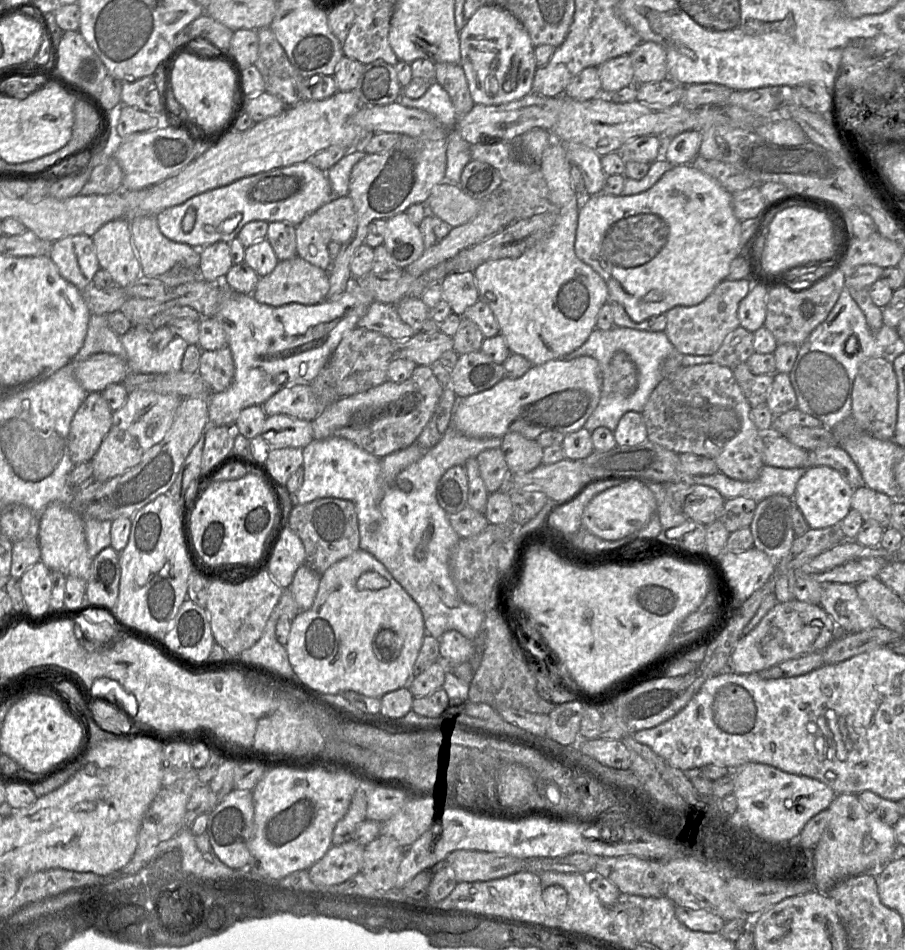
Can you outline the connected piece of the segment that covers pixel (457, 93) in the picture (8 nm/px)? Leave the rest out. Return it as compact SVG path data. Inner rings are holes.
M435 63L435 81L449 94L455 109L456 122L474 107L467 79L460 64Z

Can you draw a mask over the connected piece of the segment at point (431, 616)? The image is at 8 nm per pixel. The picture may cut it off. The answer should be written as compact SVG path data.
M451 424L438 444L426 450L417 462L400 472L393 483L386 484L381 473L380 459L358 447L354 442L337 437L313 440L303 448L304 481L294 495L295 503L304 505L320 498L339 498L353 502L358 518L360 549L379 560L419 605L427 635L440 639L445 632L456 630L468 640L474 641L482 631L485 613L482 609L464 602L452 580L450 556L460 537L452 528L448 514L437 501L436 488L439 480L449 468L464 465L468 459L476 458L484 450L500 448L501 443L500 437L466 436Z

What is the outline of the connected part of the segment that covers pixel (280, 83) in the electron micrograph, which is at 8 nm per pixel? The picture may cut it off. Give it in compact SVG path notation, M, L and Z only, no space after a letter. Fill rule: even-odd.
M266 27L257 31L258 57L253 65L263 77L265 91L281 99L286 107L302 102L299 95L302 76L290 63L272 30Z

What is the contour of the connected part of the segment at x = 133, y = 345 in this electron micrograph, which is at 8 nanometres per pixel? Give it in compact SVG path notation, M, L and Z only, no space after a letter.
M132 326L120 337L129 371L135 374L166 374L182 370L182 360L189 344L179 336L161 351L151 347L149 327Z

